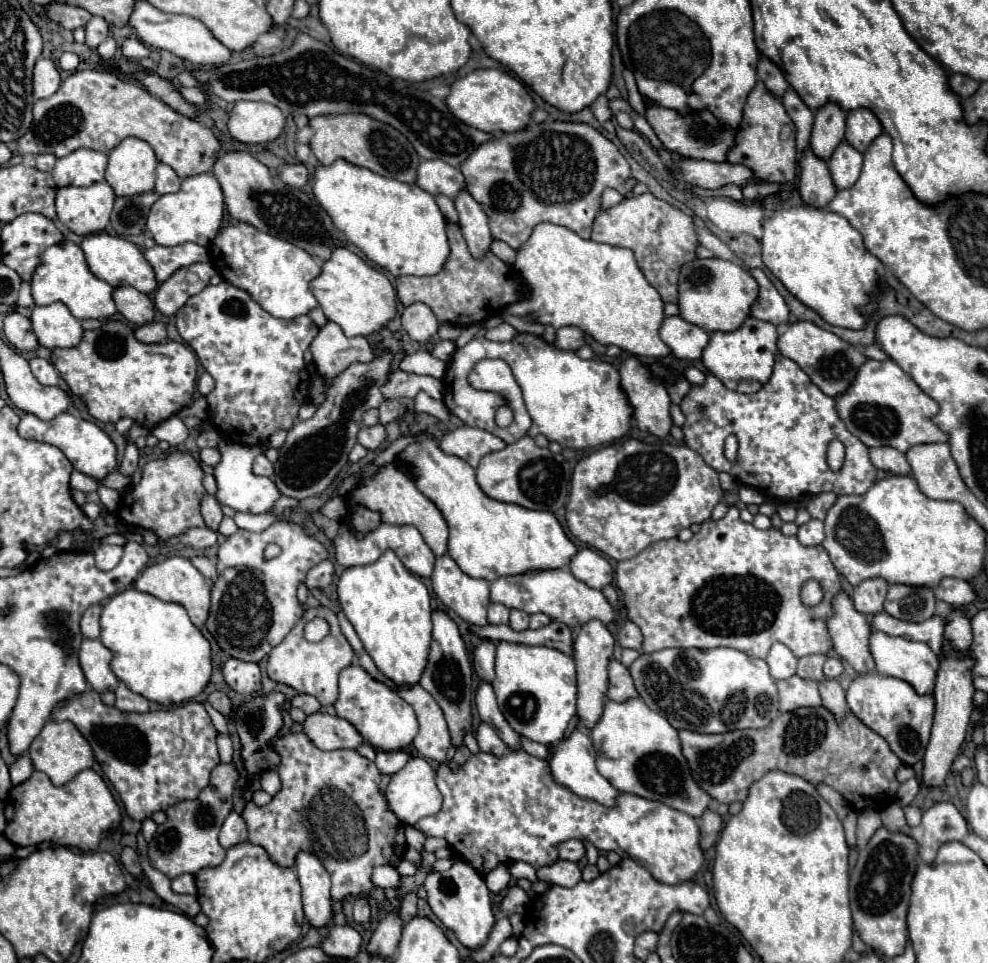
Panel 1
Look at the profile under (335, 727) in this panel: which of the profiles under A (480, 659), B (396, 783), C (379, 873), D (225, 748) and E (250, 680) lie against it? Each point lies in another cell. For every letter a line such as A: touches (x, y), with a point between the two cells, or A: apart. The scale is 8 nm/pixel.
A: apart
B: apart
C: apart
D: apart
E: apart

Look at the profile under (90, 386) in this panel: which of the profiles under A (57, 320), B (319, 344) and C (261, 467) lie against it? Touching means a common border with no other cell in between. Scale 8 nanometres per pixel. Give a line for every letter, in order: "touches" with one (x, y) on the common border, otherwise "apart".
A: touches (72, 346)
B: apart
C: apart

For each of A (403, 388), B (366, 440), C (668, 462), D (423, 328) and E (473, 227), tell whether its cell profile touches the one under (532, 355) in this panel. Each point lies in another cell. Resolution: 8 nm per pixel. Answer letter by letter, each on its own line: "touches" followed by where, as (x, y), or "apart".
A: touches (442, 389)
B: apart
C: touches (609, 443)
D: apart
E: apart

